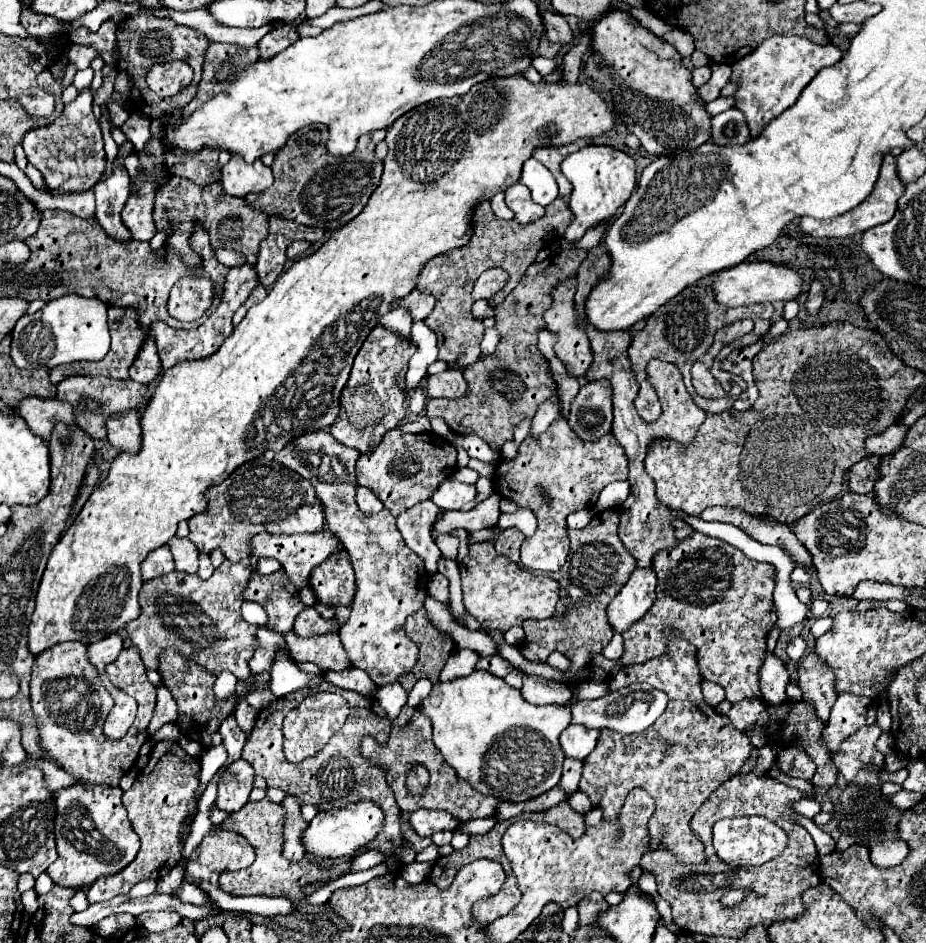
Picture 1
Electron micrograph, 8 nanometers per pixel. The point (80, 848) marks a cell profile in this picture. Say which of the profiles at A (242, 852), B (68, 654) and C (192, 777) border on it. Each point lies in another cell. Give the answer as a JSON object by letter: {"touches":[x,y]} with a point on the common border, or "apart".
{"A":"apart","B":{"touches":[98,784]},"C":{"touches":[138,839]}}

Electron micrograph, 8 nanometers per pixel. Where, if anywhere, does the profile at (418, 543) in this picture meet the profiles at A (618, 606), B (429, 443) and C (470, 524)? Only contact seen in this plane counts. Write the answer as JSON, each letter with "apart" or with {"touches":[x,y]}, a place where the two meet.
{"A":"apart","B":{"touches":[413,505]},"C":{"touches":[434,522]}}

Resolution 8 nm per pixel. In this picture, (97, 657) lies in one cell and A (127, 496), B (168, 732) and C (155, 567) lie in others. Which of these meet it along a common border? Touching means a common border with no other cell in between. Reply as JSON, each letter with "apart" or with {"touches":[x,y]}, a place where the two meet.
{"A":{"touches":[102,638]},"B":"apart","C":"apart"}

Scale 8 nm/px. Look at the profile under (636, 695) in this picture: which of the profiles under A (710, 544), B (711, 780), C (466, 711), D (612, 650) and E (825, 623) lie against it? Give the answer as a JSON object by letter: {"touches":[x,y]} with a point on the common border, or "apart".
{"A":"apart","B":{"touches":[652,722]},"C":{"touches":[584,700]},"D":"apart","E":"apart"}

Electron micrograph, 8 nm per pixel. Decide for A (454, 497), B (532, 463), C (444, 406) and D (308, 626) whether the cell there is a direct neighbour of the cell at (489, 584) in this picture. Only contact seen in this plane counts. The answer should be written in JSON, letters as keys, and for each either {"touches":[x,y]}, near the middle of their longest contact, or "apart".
{"A":"apart","B":{"touches":[530,568]},"C":"apart","D":"apart"}

